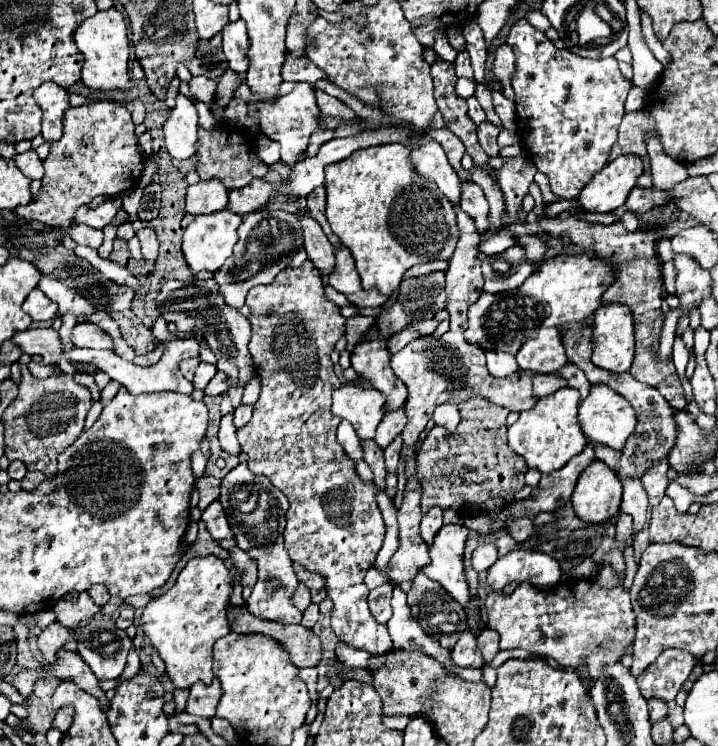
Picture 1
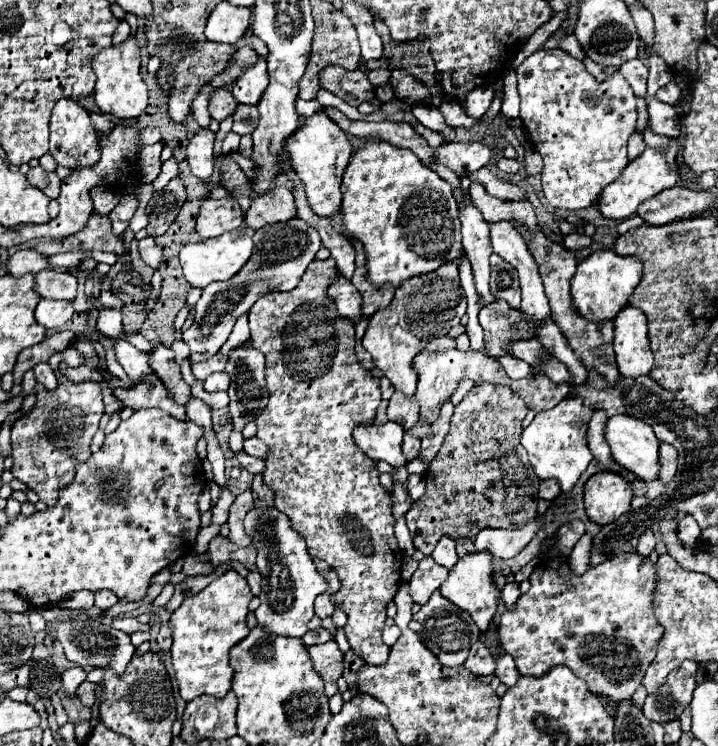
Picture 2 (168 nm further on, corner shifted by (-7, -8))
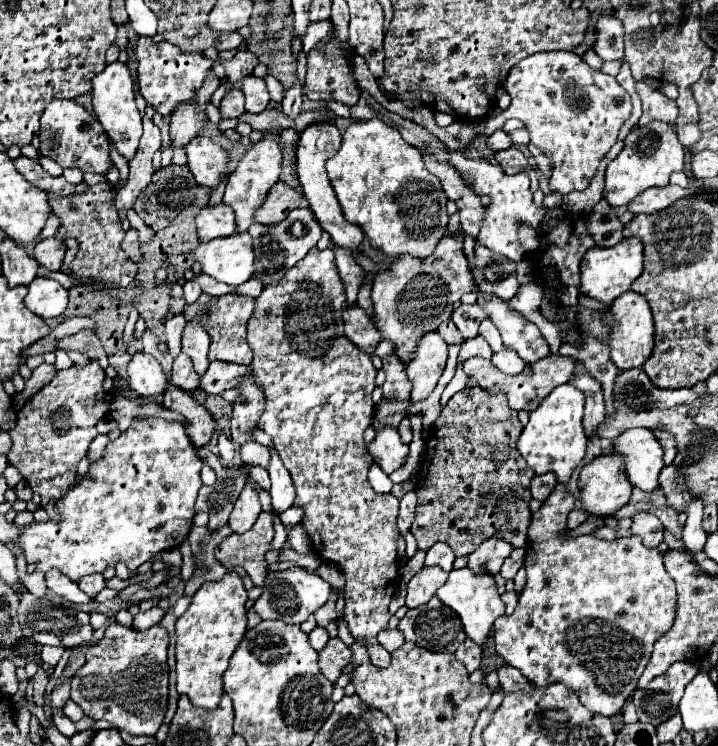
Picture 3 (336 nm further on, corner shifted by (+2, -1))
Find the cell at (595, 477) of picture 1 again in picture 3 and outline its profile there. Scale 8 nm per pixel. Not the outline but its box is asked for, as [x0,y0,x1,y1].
[579,456,631,516]

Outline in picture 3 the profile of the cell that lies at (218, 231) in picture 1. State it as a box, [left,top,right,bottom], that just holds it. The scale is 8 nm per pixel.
[183,232,255,286]

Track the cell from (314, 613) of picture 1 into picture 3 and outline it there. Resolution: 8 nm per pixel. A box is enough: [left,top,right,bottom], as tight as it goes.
[307,626,329,650]

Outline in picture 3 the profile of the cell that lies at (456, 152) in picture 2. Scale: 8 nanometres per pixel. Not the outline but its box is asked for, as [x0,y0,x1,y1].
[487,130,513,152]

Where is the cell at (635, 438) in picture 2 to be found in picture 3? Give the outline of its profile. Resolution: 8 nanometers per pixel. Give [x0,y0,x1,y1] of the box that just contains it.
[613,428,663,490]

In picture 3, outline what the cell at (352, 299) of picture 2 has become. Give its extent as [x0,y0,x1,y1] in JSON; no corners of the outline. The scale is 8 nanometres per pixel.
[341,304,379,354]

